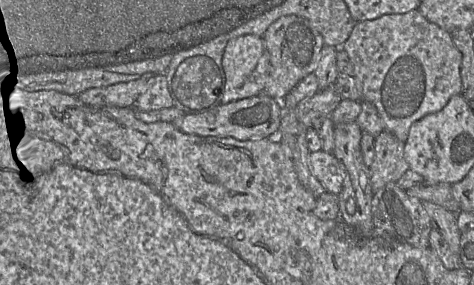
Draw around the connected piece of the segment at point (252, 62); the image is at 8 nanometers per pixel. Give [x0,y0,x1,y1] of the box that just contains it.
[220,35,270,104]

